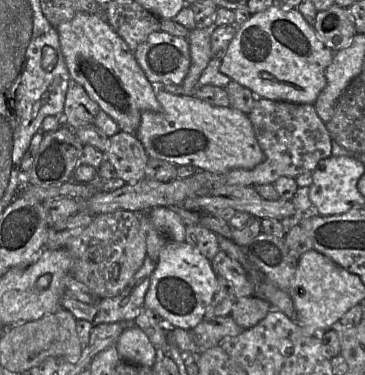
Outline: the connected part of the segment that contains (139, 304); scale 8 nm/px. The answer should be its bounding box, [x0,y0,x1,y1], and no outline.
[60,256,156,326]

